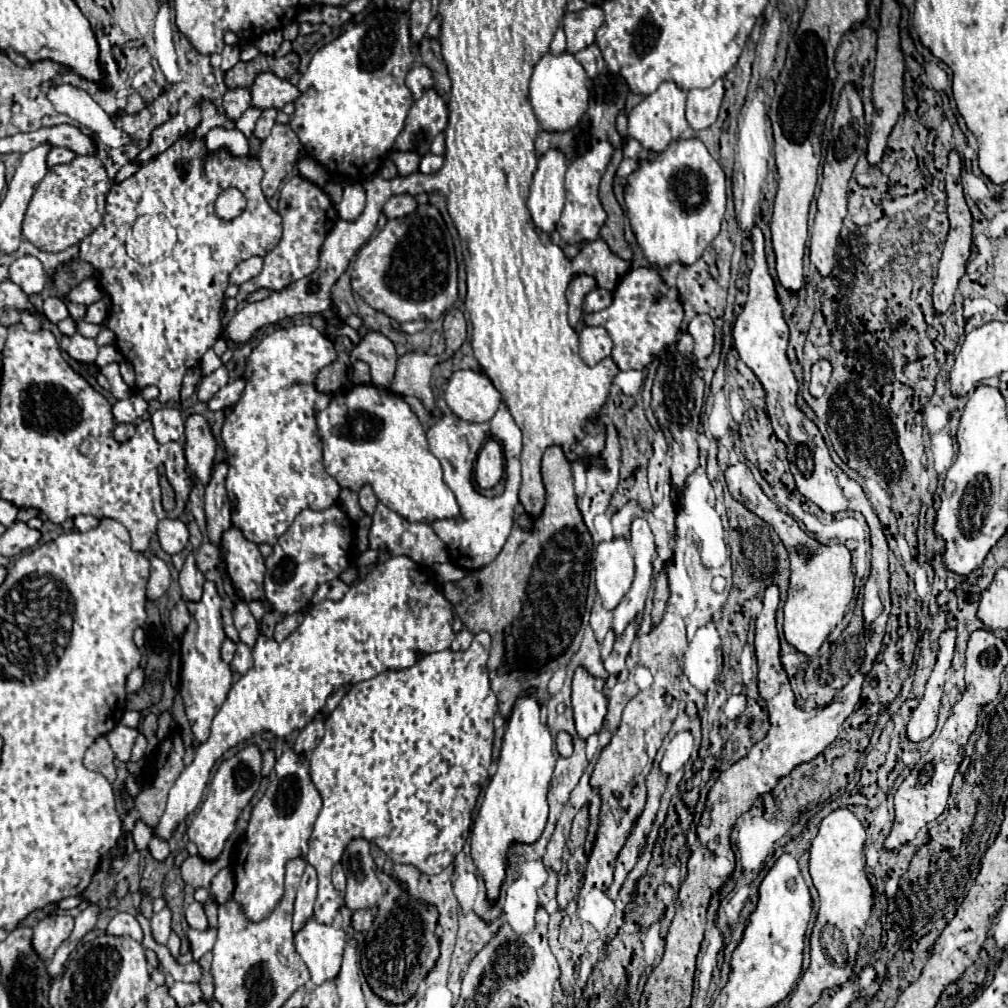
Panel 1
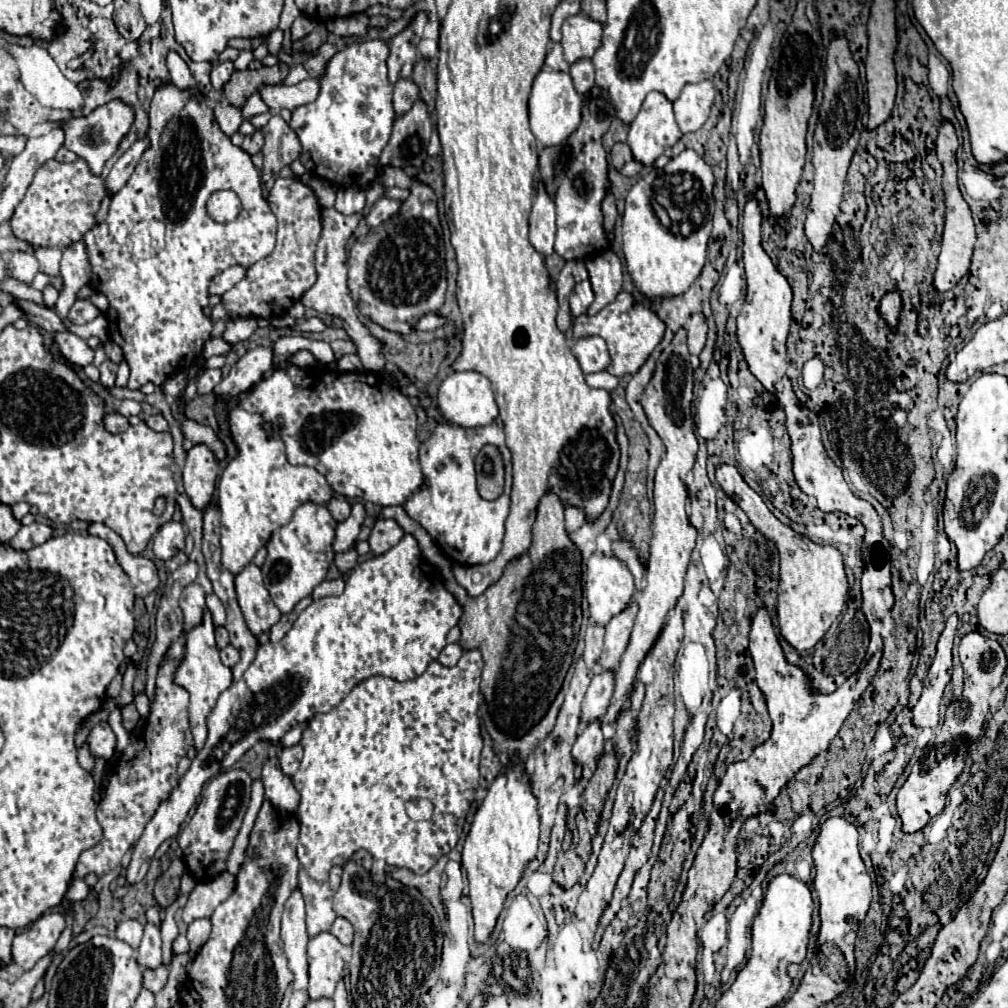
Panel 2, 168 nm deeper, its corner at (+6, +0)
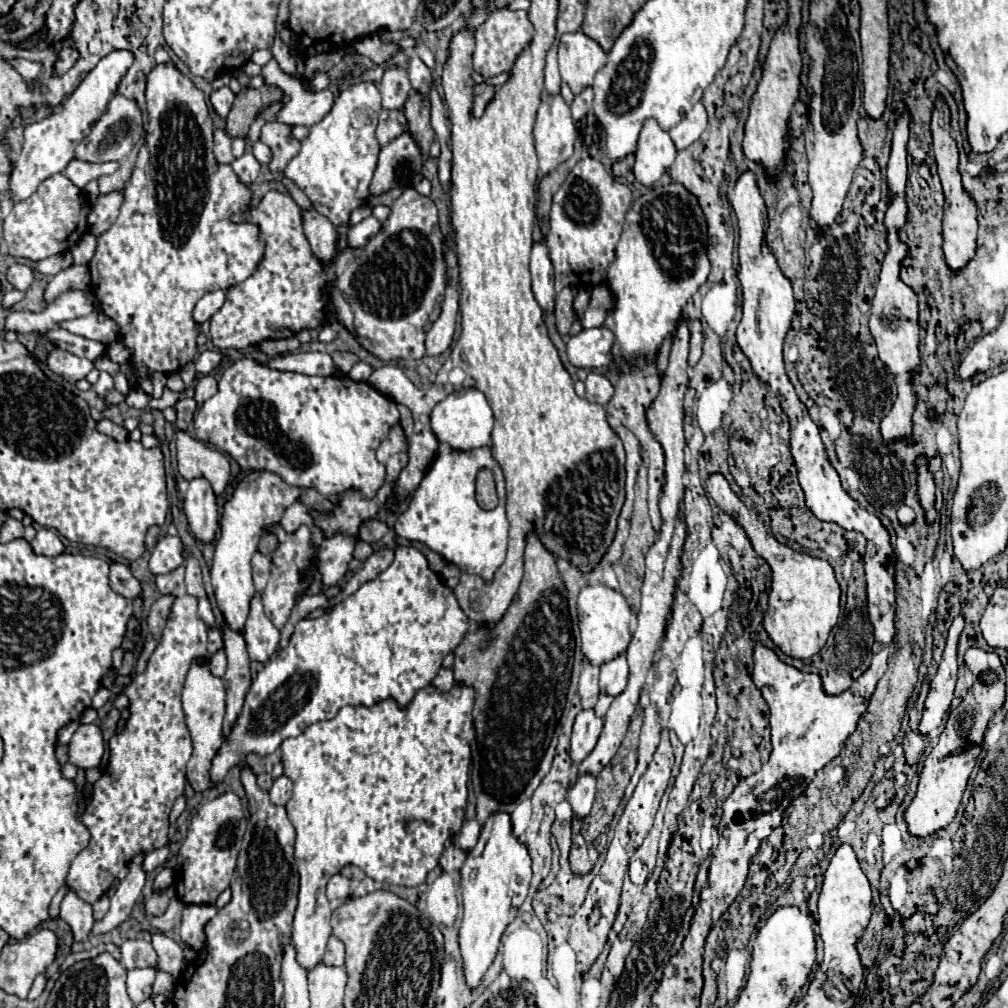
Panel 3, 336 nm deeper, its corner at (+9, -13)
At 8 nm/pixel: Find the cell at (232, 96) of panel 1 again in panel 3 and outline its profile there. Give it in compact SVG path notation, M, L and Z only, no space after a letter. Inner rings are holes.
M214 130L214 156L220 164L230 164L234 160L230 144L232 138L226 134L226 130Z

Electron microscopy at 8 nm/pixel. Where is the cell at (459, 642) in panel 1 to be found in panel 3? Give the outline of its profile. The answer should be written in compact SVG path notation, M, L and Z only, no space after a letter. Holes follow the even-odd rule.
M442 668L442 670L438 672L438 676L434 678L432 686L434 686L434 688L438 688L440 692L448 692L448 690L454 686L454 676L452 676L452 670Z

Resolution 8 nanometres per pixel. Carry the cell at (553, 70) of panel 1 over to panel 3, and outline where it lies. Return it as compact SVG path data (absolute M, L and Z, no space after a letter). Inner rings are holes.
M544 96L534 126L536 152L543 176L554 172L572 156L578 136L577 126L570 116L570 106L562 96Z

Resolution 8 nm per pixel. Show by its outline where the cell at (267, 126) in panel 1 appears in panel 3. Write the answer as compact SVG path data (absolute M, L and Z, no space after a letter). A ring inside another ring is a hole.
M246 152L242 158L236 158L232 162L232 168L234 168L234 172L236 172L236 176L240 178L242 184L252 184L258 178L258 172L260 172L260 164L250 152Z

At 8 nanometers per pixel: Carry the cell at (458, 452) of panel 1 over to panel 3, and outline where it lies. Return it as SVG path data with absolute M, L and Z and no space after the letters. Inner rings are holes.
M476 448L466 452L442 450L430 464L408 508L398 516L398 524L394 526L394 530L402 538L424 542L446 562L460 566L462 572L478 574L484 580L492 580L494 572L506 558L508 546L508 520L504 514L504 504L504 476L498 462L492 458L490 448ZM480 468L488 468L494 474L500 498L494 510L482 510L474 498L474 484Z

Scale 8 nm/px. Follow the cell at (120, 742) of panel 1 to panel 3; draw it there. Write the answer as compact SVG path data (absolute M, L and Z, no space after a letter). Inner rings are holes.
M80 724L68 742L68 760L76 768L88 770L100 764L104 754L104 740L98 724Z

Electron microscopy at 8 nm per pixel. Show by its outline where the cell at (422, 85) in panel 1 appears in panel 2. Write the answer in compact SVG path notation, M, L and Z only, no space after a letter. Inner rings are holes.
M399 79L399 83L395 83L393 107L395 107L397 117L407 113L417 99L419 99L419 87L413 79Z

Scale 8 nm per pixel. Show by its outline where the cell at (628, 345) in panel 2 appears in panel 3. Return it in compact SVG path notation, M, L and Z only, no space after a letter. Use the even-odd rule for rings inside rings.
M590 328L568 340L566 354L576 368L604 368L612 360L612 344L614 334L608 328Z

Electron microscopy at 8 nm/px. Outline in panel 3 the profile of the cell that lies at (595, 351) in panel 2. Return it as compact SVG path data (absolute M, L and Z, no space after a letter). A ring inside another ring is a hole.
M590 372L586 378L586 400L594 402L594 404L602 404L606 406L614 394L614 388L610 384L610 380L602 374L594 374Z

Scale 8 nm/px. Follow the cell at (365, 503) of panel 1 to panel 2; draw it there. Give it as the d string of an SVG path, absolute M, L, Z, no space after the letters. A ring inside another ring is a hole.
M353 503L351 517L337 525L335 543L333 543L335 553L341 553L341 551L347 551L347 549L353 547L353 543L355 543L355 539L359 535L359 529L361 529L363 519L365 519L365 507L361 503Z

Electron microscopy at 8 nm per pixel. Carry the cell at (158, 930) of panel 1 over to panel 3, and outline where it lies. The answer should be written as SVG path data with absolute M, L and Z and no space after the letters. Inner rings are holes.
M146 968L146 970L128 970L128 996L134 1004L140 1004L152 996L152 984L154 984L156 970Z

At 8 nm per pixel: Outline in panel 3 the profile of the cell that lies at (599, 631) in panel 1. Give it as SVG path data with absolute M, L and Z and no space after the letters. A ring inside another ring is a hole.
M584 664L582 676L580 676L580 684L578 684L578 694L582 700L582 708L594 708L598 702L598 666L592 664Z

